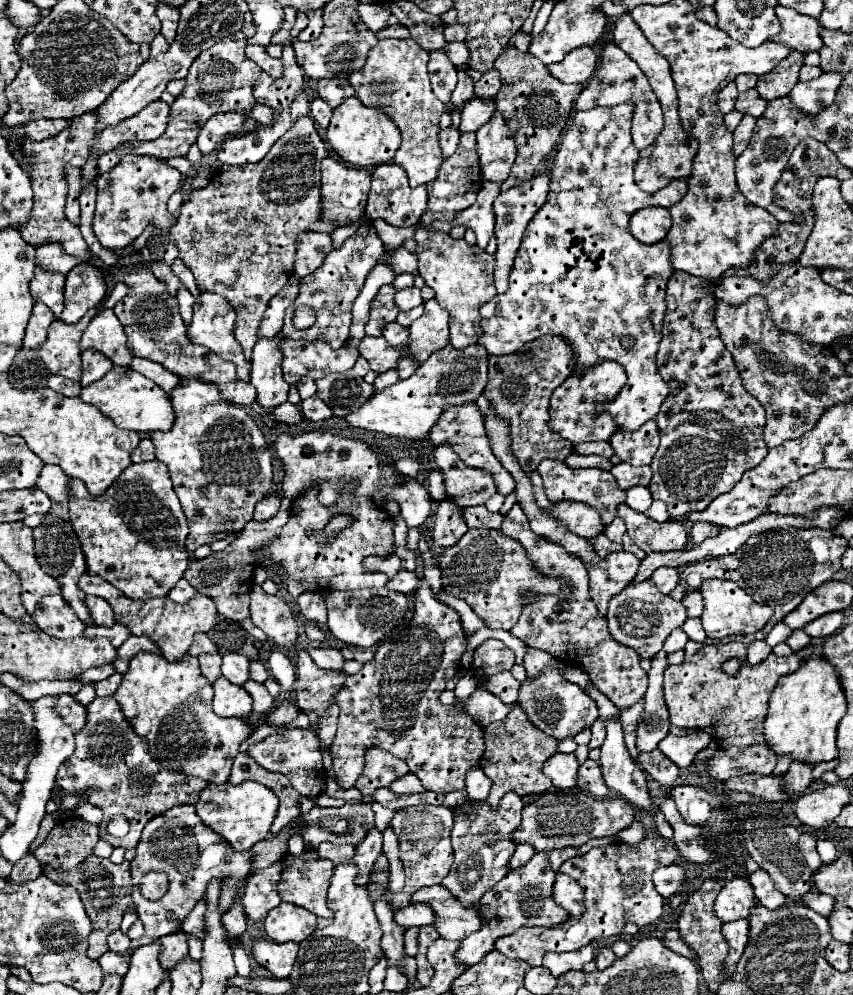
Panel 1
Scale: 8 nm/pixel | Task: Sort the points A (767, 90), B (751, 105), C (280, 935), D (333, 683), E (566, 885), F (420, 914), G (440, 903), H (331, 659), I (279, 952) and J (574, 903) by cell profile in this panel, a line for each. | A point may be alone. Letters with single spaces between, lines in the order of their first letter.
A
B
C
D
E J
F
G
H
I

